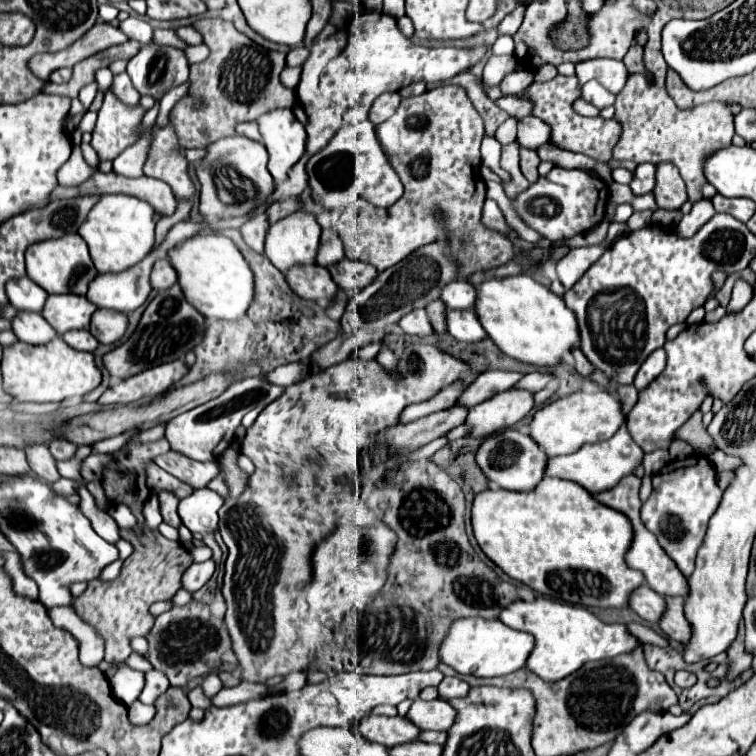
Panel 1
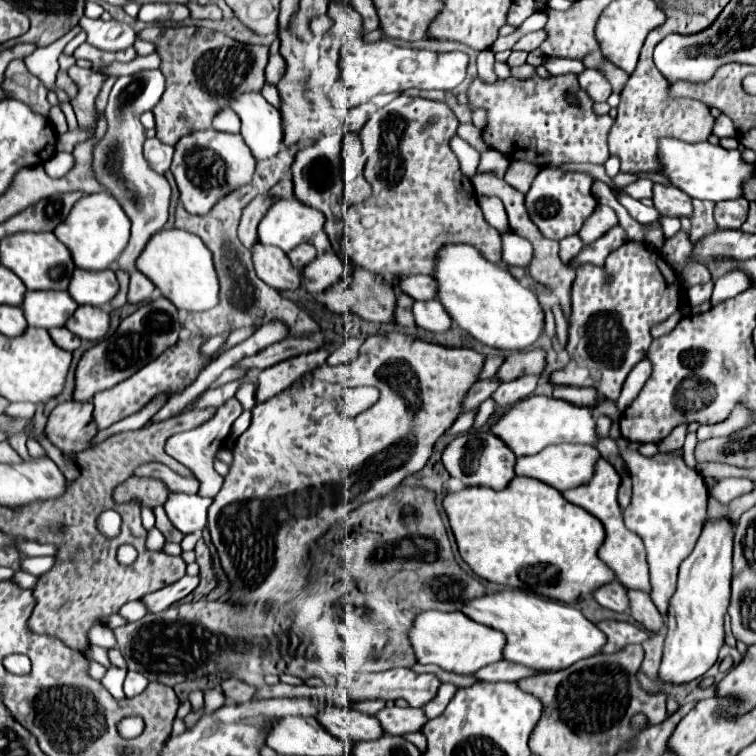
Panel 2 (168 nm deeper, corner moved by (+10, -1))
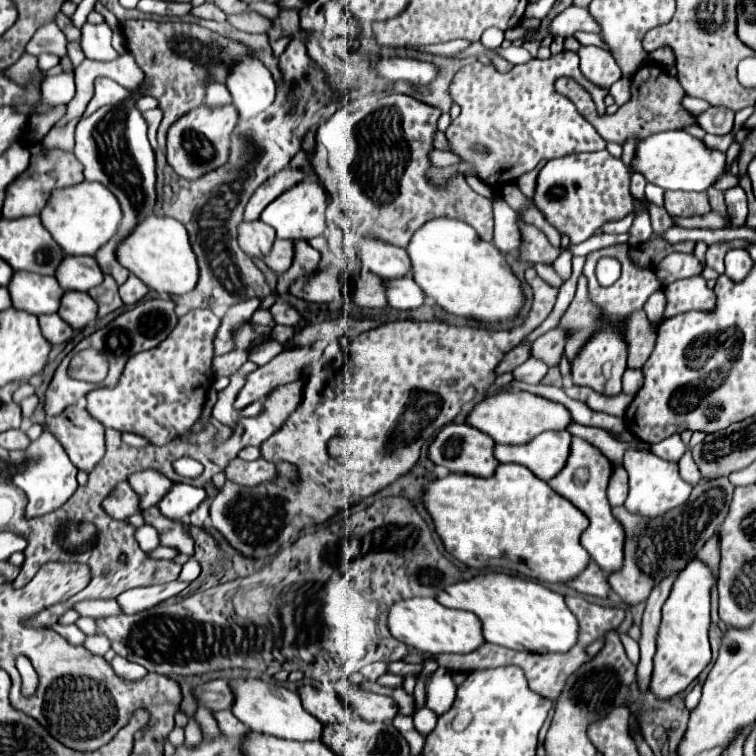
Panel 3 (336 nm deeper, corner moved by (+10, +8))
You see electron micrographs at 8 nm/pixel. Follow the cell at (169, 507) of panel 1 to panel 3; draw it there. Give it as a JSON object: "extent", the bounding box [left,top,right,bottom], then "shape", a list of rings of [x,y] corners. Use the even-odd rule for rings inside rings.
{"extent":[142,507,194,555],"shape":[[[150,507],[142,513],[144,523],[152,525],[154,529],[158,529],[158,537],[160,537],[160,545],[166,547],[174,547],[178,549],[178,553],[184,555],[194,555],[194,541],[190,539],[190,535],[184,531],[182,525],[166,519],[164,515],[160,515],[158,507]]]}

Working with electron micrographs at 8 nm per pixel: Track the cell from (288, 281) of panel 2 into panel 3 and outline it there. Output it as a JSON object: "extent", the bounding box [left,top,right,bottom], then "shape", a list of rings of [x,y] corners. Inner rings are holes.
{"extent":[238,219,276,259],"shape":[[[260,219],[252,223],[242,221],[238,227],[238,243],[250,257],[262,259],[270,251],[274,239],[276,239],[276,233],[272,231],[272,227]]]}

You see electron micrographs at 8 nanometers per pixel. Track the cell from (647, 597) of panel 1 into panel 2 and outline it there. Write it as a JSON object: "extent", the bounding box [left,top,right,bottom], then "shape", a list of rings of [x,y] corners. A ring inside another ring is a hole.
{"extent":[594,580,628,612],"shape":[[[612,580],[610,584],[600,586],[594,592],[594,598],[604,608],[610,608],[614,612],[628,612],[628,590],[618,580]]]}

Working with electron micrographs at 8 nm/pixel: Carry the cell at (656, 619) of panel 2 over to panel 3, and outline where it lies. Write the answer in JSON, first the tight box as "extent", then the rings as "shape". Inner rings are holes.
{"extent":[608,479,734,605],"shape":[[[714,479],[714,481],[700,481],[688,499],[688,503],[674,507],[672,511],[666,511],[664,515],[652,519],[644,519],[642,515],[632,515],[626,507],[612,507],[612,515],[620,521],[624,527],[624,565],[620,571],[614,571],[608,575],[608,583],[614,593],[620,595],[624,603],[636,605],[640,601],[646,601],[652,587],[664,579],[668,573],[682,571],[688,561],[692,561],[698,551],[704,547],[704,543],[716,533],[718,525],[724,521],[728,513],[728,505],[732,501],[734,485],[726,479]]]}

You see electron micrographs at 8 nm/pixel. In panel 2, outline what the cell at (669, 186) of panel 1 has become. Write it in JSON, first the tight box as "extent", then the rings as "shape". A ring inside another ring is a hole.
{"extent":[654,184,692,216],"shape":[[[654,184],[654,208],[662,214],[662,216],[688,216],[692,214],[692,202],[690,196],[684,196],[684,192],[680,192],[678,188],[672,186],[664,186],[664,184]]]}

